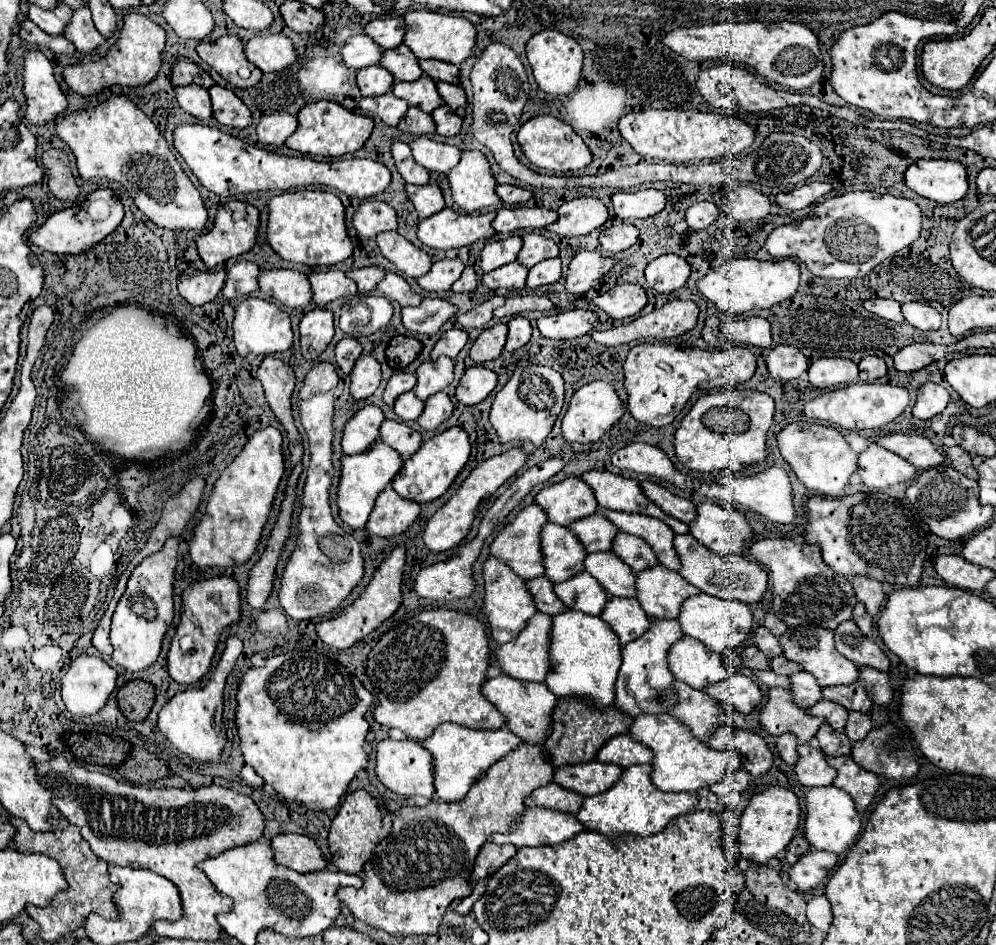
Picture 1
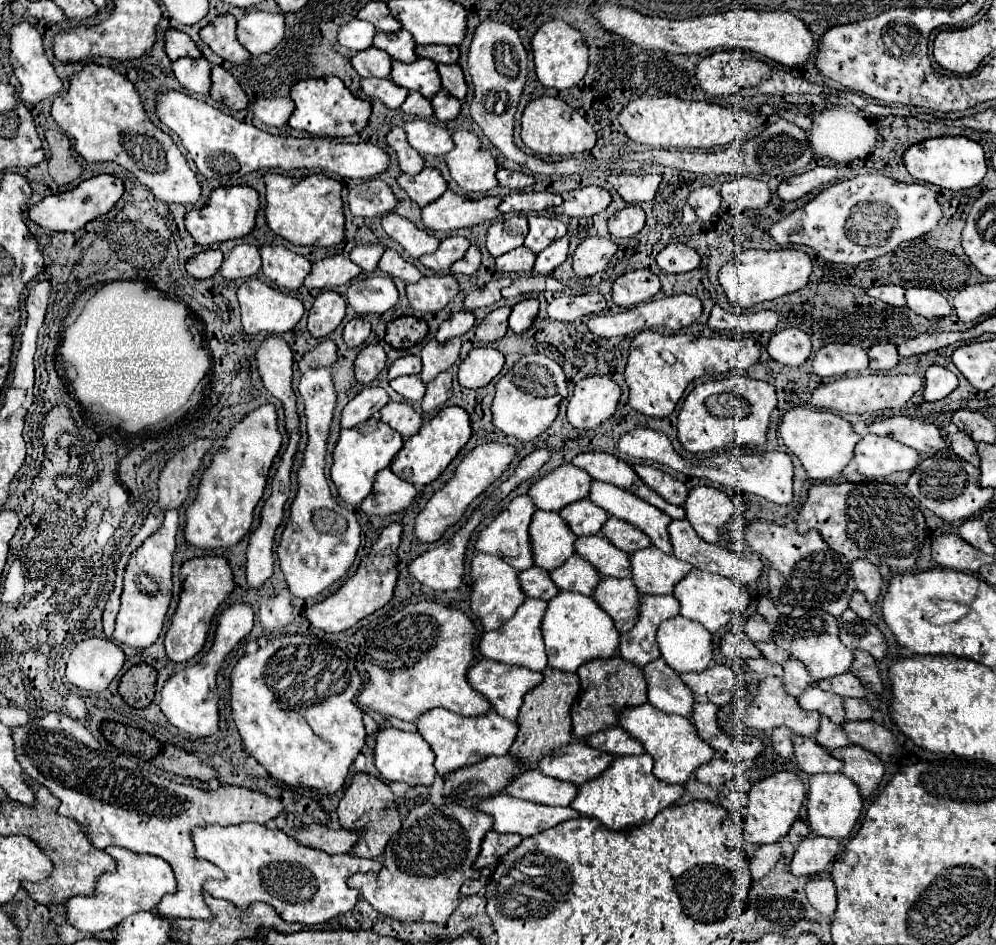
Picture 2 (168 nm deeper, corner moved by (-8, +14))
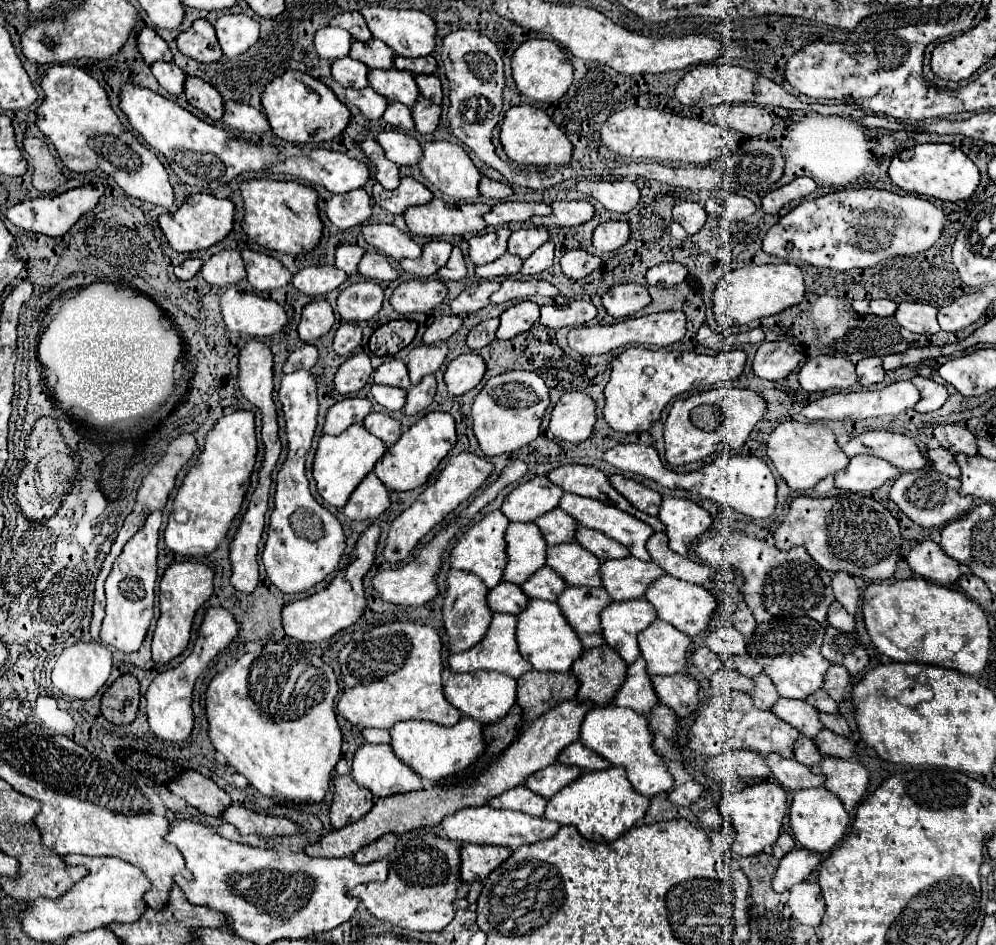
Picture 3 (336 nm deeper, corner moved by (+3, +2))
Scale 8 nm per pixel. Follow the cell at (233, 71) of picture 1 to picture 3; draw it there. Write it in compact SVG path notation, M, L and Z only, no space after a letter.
M196 19L188 31L176 37L176 45L184 55L196 61L218 61L218 57L222 57L214 27L206 19Z

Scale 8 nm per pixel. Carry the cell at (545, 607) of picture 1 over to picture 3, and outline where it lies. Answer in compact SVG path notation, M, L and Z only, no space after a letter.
M502 581L498 587L490 589L488 591L488 607L494 609L496 613L520 613L526 603L528 603L528 597L524 595L524 591L520 587L514 587L512 583L506 583Z

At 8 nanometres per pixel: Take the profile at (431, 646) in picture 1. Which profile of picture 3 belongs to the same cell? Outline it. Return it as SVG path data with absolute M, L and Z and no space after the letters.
M386 623L368 633L362 641L350 641L338 655L344 691L336 705L338 713L352 725L390 729L398 721L420 719L438 725L460 721L456 711L442 693L442 641L430 625L420 623Z

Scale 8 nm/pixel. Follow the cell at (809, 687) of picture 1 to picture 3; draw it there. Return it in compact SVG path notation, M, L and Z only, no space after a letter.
M764 673L754 675L752 681L754 681L754 689L752 689L750 697L752 697L754 705L758 709L770 709L774 705L774 701L780 699L778 693L774 693L774 685L770 685L770 679Z

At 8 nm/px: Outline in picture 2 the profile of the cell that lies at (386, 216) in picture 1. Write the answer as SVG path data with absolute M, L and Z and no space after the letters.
M369 179L349 189L349 209L359 217L375 217L387 215L395 211L397 199L391 187L381 179Z

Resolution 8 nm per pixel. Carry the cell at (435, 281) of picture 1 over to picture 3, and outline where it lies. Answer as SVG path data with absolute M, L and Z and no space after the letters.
M434 239L422 247L422 255L418 259L402 259L400 267L416 277L430 277L442 265L446 265L450 251L452 251L452 245L448 241Z

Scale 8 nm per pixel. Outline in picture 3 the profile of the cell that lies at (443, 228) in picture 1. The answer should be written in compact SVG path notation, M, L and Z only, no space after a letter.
M432 199L426 205L412 205L404 211L408 231L422 237L442 237L460 233L480 233L486 227L482 219L490 211L486 203L448 205L444 199Z

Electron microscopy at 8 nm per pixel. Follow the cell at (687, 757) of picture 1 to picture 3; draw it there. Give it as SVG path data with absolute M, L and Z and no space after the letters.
M616 705L594 707L590 709L590 713L586 713L582 721L580 741L588 749L604 757L612 767L624 767L634 791L644 797L654 797L674 787L674 779L666 769L666 765L662 763L662 757L652 749L652 735L644 715L638 715L630 709L616 707Z

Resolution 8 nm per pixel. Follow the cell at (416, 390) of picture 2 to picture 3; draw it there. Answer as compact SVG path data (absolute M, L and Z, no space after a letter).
M374 383L370 393L372 393L374 401L378 401L388 411L398 411L406 403L406 391L402 391L398 387L386 387L386 385L376 385Z

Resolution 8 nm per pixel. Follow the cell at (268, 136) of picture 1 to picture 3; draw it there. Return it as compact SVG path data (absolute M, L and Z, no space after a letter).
M224 101L224 117L222 121L244 133L266 133L270 131L268 119L254 107L242 105L238 101Z

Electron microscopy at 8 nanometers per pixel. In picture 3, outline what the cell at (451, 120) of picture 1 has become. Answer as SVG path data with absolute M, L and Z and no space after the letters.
M418 97L412 107L412 119L418 133L432 133L440 121L440 107L432 101L426 101L424 97Z

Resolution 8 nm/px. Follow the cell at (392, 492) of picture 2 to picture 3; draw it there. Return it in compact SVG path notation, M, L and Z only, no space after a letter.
M368 473L358 485L358 489L354 489L350 501L342 511L348 519L364 521L364 519L380 517L388 507L390 507L388 489L374 473Z

